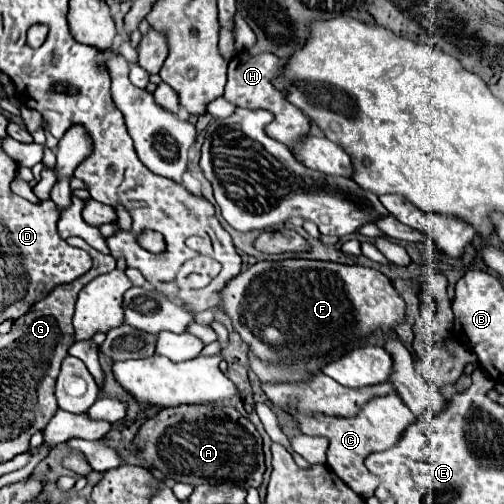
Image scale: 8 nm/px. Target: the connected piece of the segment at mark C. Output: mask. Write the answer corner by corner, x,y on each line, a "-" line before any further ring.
385,395
385,397
369,401
369,405
365,405
361,413
351,419
349,417
317,417
317,415
299,417
297,415
297,421
305,435
319,435
319,437
329,439
327,465
343,481
347,481
355,493
371,497
373,491
379,486
380,480
369,472
363,464
363,459
373,451
385,451
393,447
399,441
399,437
405,433
405,429
411,423
415,423
415,415
409,411
409,407
401,401
399,395

